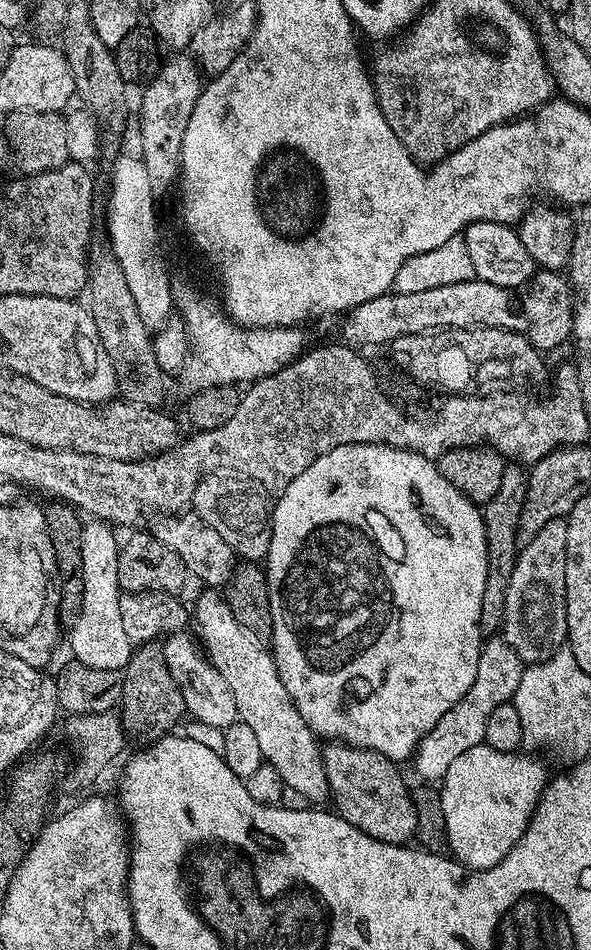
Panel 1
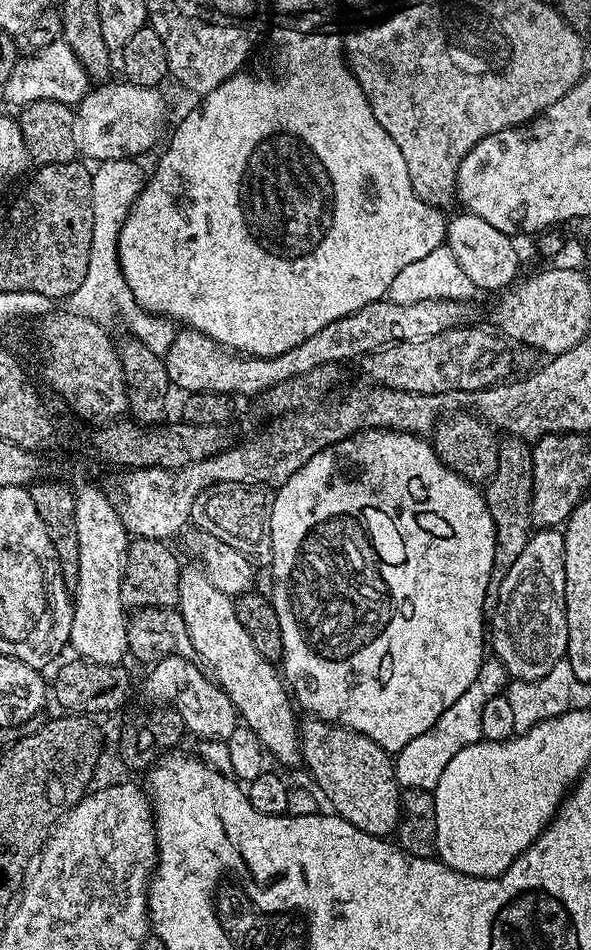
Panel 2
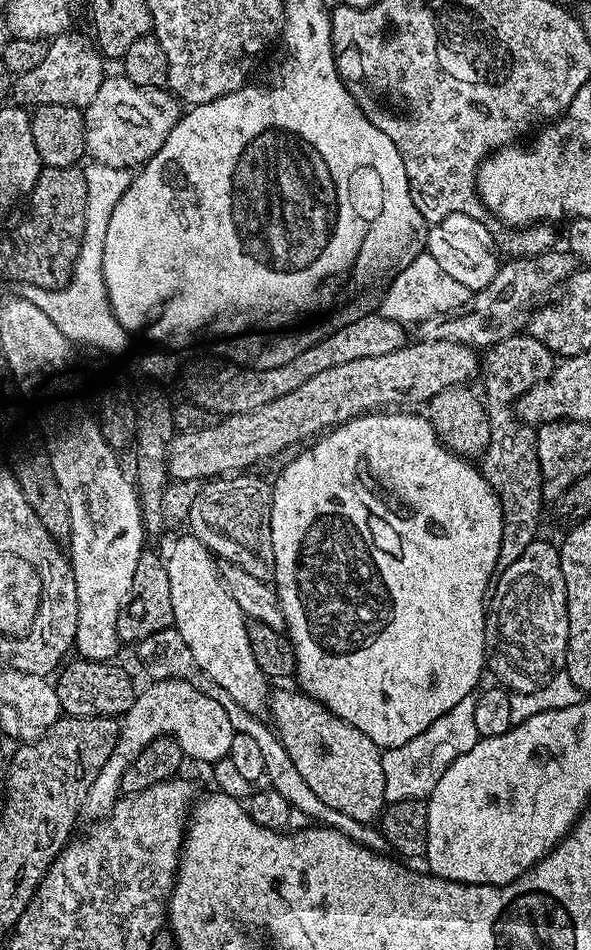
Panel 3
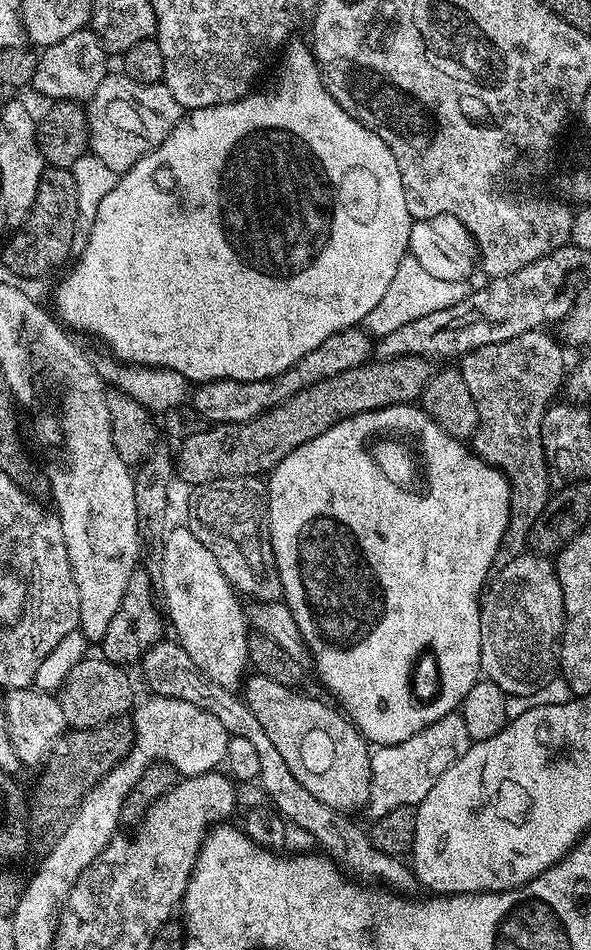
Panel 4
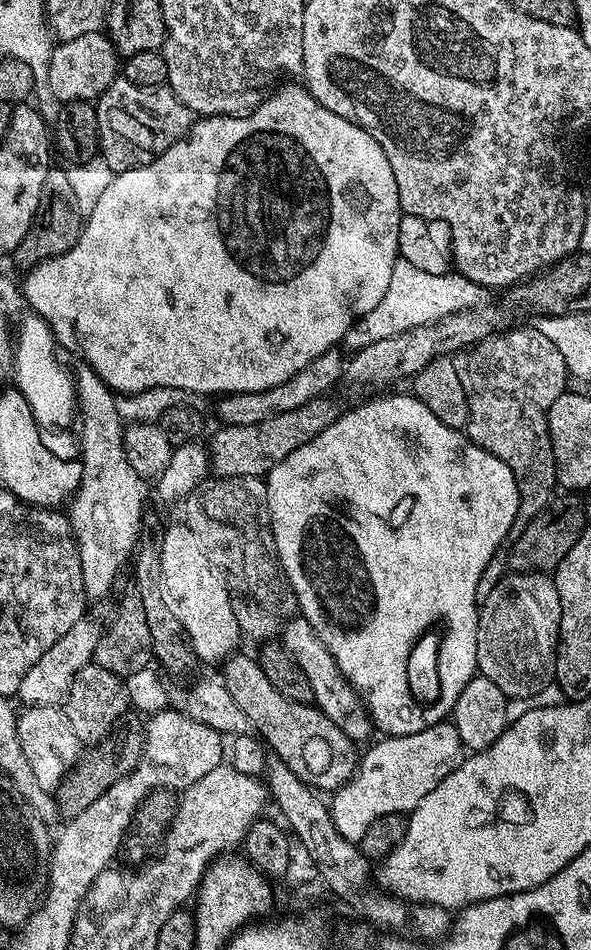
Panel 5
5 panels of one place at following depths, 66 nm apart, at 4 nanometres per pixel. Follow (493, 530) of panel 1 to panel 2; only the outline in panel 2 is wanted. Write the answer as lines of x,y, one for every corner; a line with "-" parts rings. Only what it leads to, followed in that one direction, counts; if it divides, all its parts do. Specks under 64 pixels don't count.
508,436
500,440
498,450
498,470
486,482
483,489
484,501
488,504
490,518
494,522
494,534
496,535
496,549
494,550
494,566
492,577
486,590
484,599
484,611
491,614
498,606
498,590
502,578
514,566
518,554
526,547
528,537
532,535
532,491
534,490
534,466
532,465
532,449
529,441
521,440
518,436

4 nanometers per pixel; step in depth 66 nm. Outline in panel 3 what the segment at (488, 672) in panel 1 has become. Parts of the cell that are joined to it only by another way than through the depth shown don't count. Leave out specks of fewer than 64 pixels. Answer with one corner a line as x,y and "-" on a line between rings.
470,695
462,698
458,706
450,706
442,718
438,718
418,738
410,738
397,748
387,749
381,755
382,774
386,778
384,787
384,799
394,800
424,800
438,786
438,778
446,774
450,762
454,762
466,750
471,750
481,736
478,734
478,726
474,726
474,706
476,696

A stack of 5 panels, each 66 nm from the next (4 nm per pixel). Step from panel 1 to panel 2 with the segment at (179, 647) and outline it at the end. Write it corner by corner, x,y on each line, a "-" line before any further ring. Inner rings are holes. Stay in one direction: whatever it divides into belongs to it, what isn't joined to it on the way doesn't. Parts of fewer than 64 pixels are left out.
165,656
157,660
148,676
148,692
160,706
171,706
182,714
185,729
208,740
227,742
230,734
238,727
234,702
221,690
219,684
195,659
187,656
-
196,664
197,665
196,665
-
153,671
153,672
152,672

